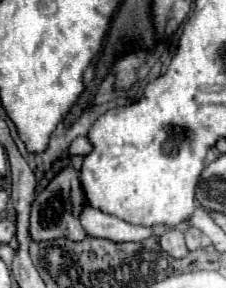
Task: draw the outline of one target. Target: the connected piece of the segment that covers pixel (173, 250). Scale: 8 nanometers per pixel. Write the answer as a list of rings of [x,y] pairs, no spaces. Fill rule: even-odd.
[[[168,229],[162,237],[160,237],[160,245],[166,253],[170,253],[174,259],[182,259],[188,255],[188,247],[184,241],[184,233],[180,229]]]

